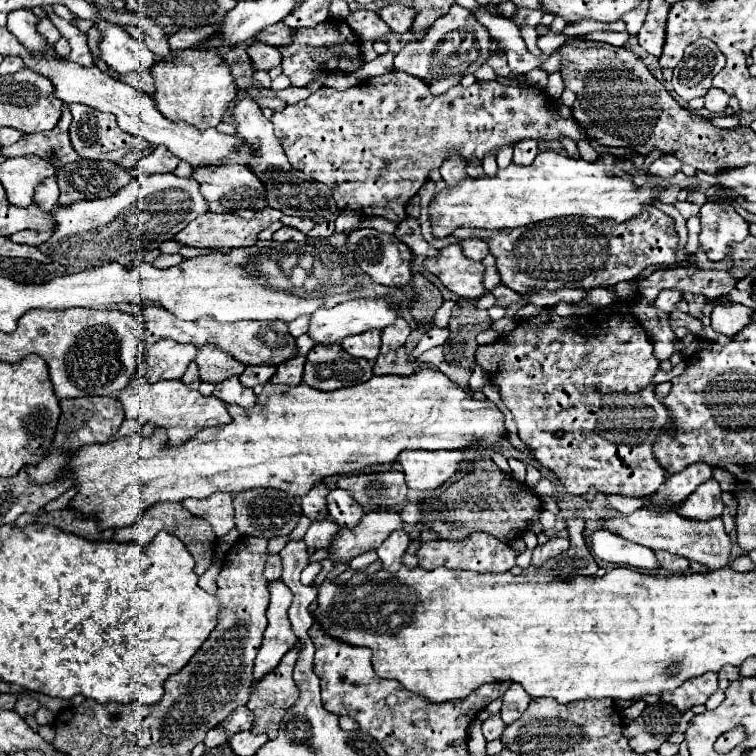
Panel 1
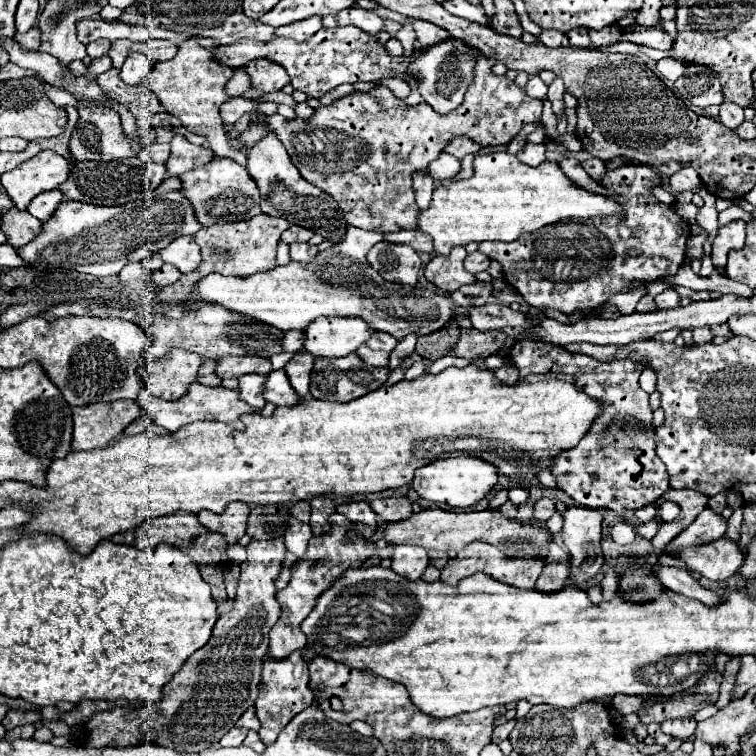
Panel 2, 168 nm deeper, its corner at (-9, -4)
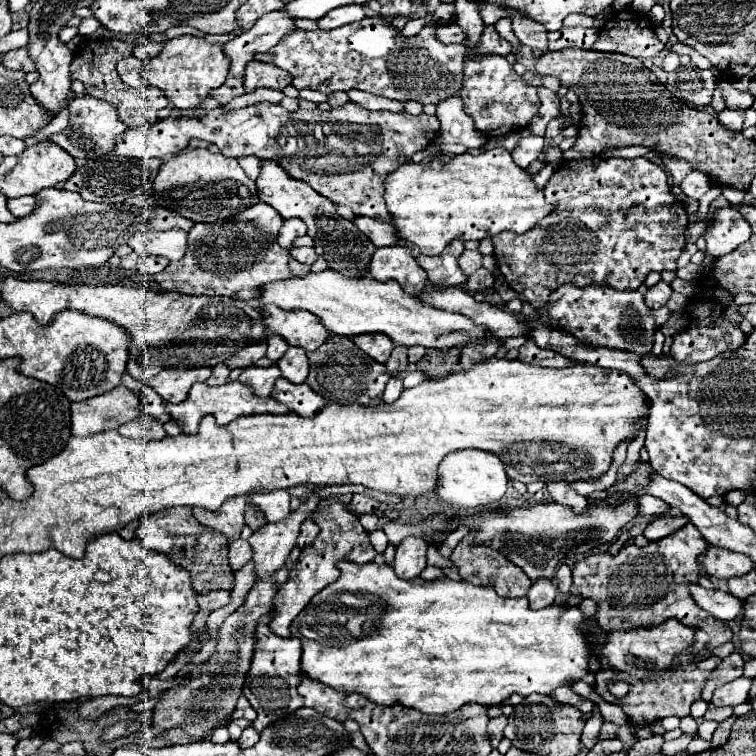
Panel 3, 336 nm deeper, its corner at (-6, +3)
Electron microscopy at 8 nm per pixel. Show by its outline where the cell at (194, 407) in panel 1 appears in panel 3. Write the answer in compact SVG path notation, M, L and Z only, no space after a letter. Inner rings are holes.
M230 382L230 384L222 384L222 386L208 386L208 384L194 384L190 390L190 396L182 402L182 404L166 404L166 410L170 412L172 420L180 422L186 434L196 434L198 432L198 424L206 414L212 414L216 418L216 422L220 426L230 424L232 420L236 420L238 416L246 416L246 414L290 414L292 410L288 406L284 406L282 402L270 398L258 398L252 388L248 388L242 382Z

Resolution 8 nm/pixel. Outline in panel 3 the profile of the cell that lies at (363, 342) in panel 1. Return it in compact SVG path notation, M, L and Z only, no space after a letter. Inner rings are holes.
M374 334L354 336L354 344L380 364L386 364L386 360L390 358L390 352L394 348L394 344L390 344L390 338L382 336L382 334L378 334L378 336L374 336Z

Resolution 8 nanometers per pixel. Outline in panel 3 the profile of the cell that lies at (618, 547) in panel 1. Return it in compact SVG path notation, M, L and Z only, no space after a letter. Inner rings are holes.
M692 584L692 598L696 600L696 604L700 608L704 608L706 612L710 612L712 618L720 620L720 622L732 622L734 618L740 616L742 610L742 602L734 596L730 596L728 592L720 592L720 590L706 590L700 584Z

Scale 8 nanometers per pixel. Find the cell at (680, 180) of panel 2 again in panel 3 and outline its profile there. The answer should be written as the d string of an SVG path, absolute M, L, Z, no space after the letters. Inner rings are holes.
M692 170L684 180L682 180L682 192L692 198L692 200L700 200L700 196L704 196L710 190L710 180L706 174Z

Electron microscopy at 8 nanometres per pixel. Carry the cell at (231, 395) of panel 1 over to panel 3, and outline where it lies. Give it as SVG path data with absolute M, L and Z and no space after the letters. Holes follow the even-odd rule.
M274 364L274 366L268 366L268 368L258 368L258 366L250 366L246 368L242 374L240 374L240 382L254 388L254 392L258 392L258 396L262 398L268 398L272 394L272 388L274 388L274 382L280 378L280 368Z

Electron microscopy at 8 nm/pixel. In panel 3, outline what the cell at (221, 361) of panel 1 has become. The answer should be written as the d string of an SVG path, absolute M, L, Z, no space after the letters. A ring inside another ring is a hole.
M252 344L252 346L240 348L234 356L230 356L226 360L226 366L230 370L232 368L246 368L246 366L252 366L262 356L266 356L266 344Z

